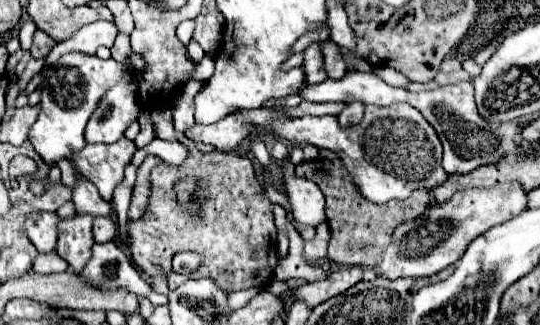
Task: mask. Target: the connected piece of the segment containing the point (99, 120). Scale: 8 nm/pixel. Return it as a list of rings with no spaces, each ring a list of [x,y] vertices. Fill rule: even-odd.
[[[126,73],[98,103],[86,125],[86,143],[114,143],[138,117],[138,89],[132,73]]]

